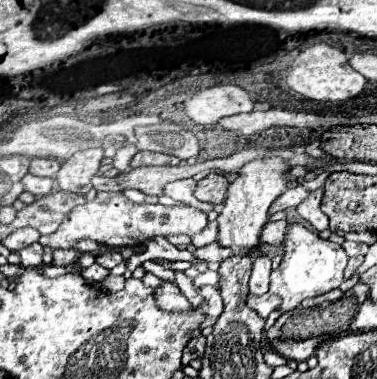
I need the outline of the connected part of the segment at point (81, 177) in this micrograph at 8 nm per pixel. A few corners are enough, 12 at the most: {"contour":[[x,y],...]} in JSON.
{"contour":[[85,149],[67,159],[59,189],[85,195],[99,171],[103,149]]}

